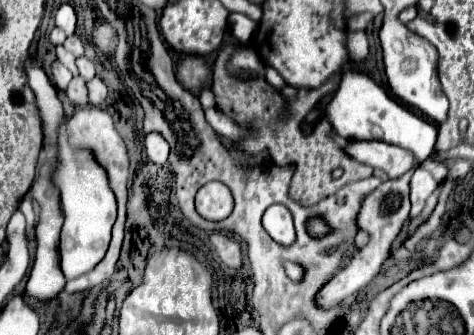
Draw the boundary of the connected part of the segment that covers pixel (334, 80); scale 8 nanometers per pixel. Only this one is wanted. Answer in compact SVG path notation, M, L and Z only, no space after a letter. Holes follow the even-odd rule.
M226 46L218 54L218 60L216 60L216 66L214 66L212 90L216 94L216 106L224 114L236 118L240 124L246 124L246 126L250 126L250 128L256 130L256 132L252 132L252 138L240 142L240 150L244 150L246 154L268 152L270 158L278 166L292 164L296 168L294 178L292 178L292 186L290 186L290 196L294 200L298 200L304 206L310 206L310 204L316 204L320 198L324 198L328 194L334 194L336 190L340 190L340 186L344 186L348 182L372 176L372 168L370 166L354 162L332 138L328 138L328 130L332 126L324 120L324 116L320 116L320 120L314 124L314 132L302 134L302 130L300 130L300 124L304 122L306 114L312 108L324 110L326 102L330 100L328 94L334 92L336 86L340 84L340 74L334 74L318 90L298 90L298 98L294 102L288 102L264 78L254 78L254 80L234 80L234 78L230 78L230 74L226 72L226 64L224 62L232 56L234 50L236 50L236 46ZM286 106L292 110L292 114L290 114L292 118L282 122L278 114Z

